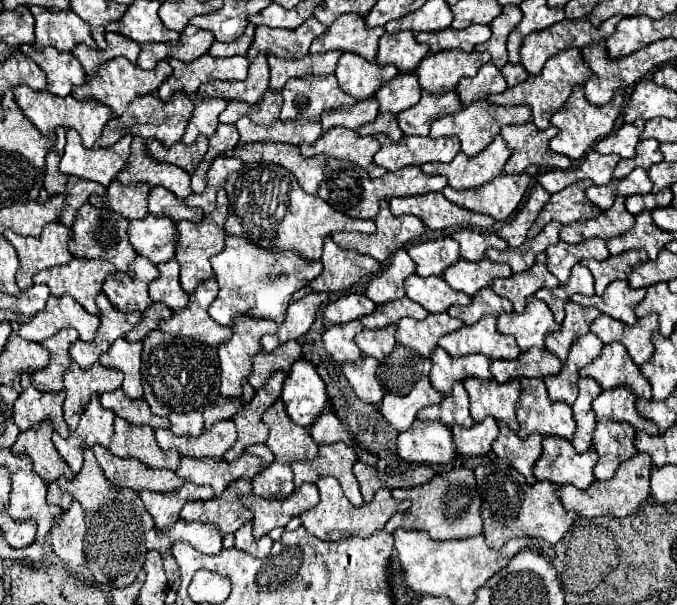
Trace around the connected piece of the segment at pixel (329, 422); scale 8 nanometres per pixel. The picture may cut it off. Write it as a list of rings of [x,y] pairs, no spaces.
[[[324,411],[316,419],[316,425],[312,425],[310,433],[318,445],[328,445],[328,443],[338,443],[338,441],[344,441],[346,445],[350,445],[350,441],[354,441],[350,433],[346,431],[346,427],[342,425],[342,421],[332,411],[328,413]]]

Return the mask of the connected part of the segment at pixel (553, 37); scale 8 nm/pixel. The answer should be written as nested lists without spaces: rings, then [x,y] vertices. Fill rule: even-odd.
[[[620,15],[610,17],[610,19],[604,21],[600,27],[594,27],[588,19],[580,19],[580,21],[568,21],[568,19],[562,19],[560,23],[552,25],[550,29],[536,31],[536,33],[528,35],[528,37],[524,39],[524,43],[522,43],[522,49],[520,49],[522,65],[526,67],[526,71],[528,71],[530,75],[538,75],[538,73],[542,71],[544,63],[546,63],[550,57],[554,57],[558,51],[562,51],[562,49],[572,49],[572,47],[582,51],[584,47],[590,47],[590,45],[594,45],[596,41],[604,41],[604,39],[608,39],[610,35],[614,35],[616,25],[618,25],[620,19],[622,19]]]

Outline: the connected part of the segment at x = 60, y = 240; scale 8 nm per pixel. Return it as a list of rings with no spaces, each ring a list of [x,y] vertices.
[[[60,223],[48,225],[48,229],[44,229],[42,237],[38,239],[16,235],[10,229],[4,231],[4,237],[14,245],[20,259],[20,275],[18,275],[20,291],[26,291],[34,285],[32,277],[36,273],[56,267],[56,265],[66,265],[72,261],[72,255],[68,251],[72,229]]]

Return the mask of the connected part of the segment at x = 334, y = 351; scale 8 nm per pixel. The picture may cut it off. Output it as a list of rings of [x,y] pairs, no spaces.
[[[354,321],[352,325],[330,325],[322,339],[324,339],[324,347],[326,351],[332,355],[332,359],[336,363],[356,363],[362,353],[354,343],[354,337],[358,331],[362,331],[364,327],[360,325],[360,321]]]

